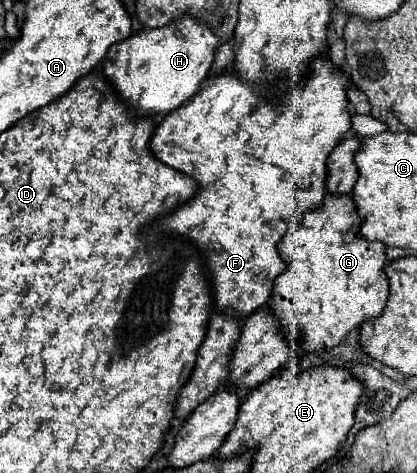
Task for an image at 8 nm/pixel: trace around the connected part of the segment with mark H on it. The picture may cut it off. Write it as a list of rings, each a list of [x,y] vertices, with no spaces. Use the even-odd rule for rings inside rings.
[[[183,18],[183,22],[171,22],[171,26],[155,30],[143,28],[113,44],[101,64],[101,72],[139,116],[165,116],[197,94],[199,84],[209,74],[217,46],[219,38],[211,34],[205,22]]]

